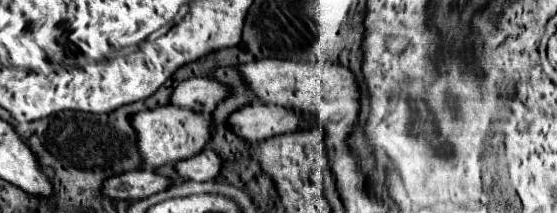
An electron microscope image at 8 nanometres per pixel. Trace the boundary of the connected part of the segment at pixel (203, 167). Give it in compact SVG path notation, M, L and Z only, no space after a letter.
M203 149L201 153L197 153L189 159L177 161L173 165L173 169L179 177L189 179L189 181L211 181L217 177L217 173L221 169L221 159L211 149Z

